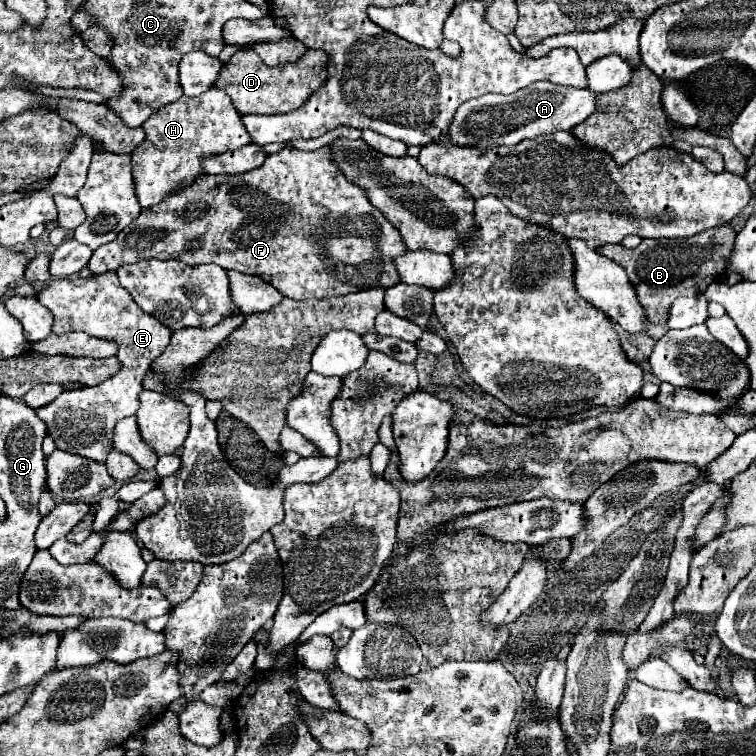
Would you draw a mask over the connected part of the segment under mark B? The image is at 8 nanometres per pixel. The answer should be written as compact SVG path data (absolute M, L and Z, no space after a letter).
M720 225L718 229L706 229L694 237L684 237L684 239L644 239L636 249L626 249L622 243L612 243L612 245L604 245L602 249L598 249L598 253L602 253L604 257L616 261L618 265L622 265L624 269L628 269L628 277L636 289L638 301L646 311L646 317L650 323L666 323L666 317L670 315L670 305L672 299L676 299L678 295L698 295L704 293L706 287L714 281L720 279L726 271L724 261L730 259L732 251L734 251L734 241L736 241L736 229L734 225Z

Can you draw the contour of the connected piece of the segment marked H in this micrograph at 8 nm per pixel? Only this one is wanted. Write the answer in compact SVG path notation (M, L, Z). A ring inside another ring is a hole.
M216 87L196 97L182 95L178 101L152 113L142 127L146 141L132 151L132 175L142 209L158 205L170 191L202 175L202 155L216 155L250 143L240 113L234 109L230 97Z

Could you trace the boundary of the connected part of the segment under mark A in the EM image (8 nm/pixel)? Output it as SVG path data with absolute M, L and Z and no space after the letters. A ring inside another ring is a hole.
M544 81L528 85L512 95L482 95L458 107L448 137L454 145L472 145L480 149L492 145L516 145L522 139L534 139L542 133L570 131L594 113L596 99L598 93L590 93L588 89L574 89Z

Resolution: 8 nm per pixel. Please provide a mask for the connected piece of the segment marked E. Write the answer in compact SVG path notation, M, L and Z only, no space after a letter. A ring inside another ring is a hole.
M114 271L88 279L58 279L40 291L40 303L54 315L52 331L64 335L68 331L86 331L96 337L118 343L118 357L122 357L122 369L114 377L94 387L82 387L64 391L50 405L36 409L38 417L48 427L48 435L54 437L58 449L76 453L94 461L106 461L106 453L112 449L112 429L118 419L136 415L138 393L142 391L142 379L150 363L164 351L170 341L170 329L158 323L154 317L142 313L130 293L118 283Z

